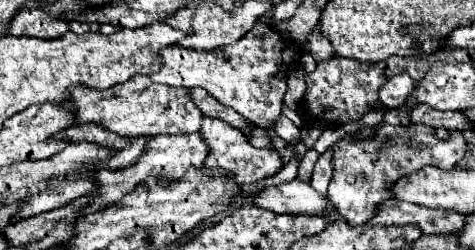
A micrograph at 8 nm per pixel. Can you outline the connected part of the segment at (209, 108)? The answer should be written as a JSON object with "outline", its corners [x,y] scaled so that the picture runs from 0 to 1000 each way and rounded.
{"outline":[[[411,352],[402,360],[402,392],[411,400],[415,432],[440,464],[440,472],[461,472],[469,488],[482,488],[486,504],[503,512],[507,528],[524,528],[533,520],[533,496],[528,488],[516,488],[516,472],[507,472],[507,456],[499,456],[495,440],[482,440],[482,424],[465,424],[465,408],[457,408],[448,384],[436,376],[436,360],[423,360],[423,352]]]}

